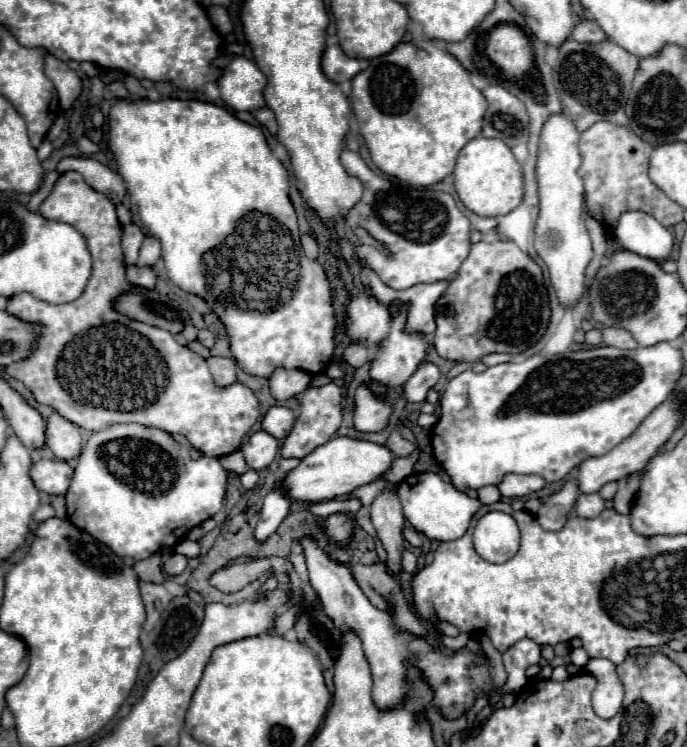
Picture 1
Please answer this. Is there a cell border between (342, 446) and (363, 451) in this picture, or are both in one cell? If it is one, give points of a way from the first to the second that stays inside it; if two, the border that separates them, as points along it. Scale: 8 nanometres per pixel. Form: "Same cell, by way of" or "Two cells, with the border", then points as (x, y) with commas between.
Same cell, by way of (353, 446)

